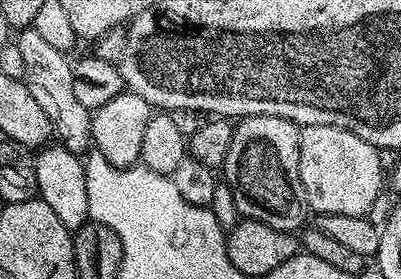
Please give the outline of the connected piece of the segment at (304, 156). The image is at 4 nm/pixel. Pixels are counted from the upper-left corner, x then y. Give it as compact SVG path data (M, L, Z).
M332 125L302 127L300 141L300 181L304 185L306 206L318 215L346 214L348 217L365 216L374 207L382 191L382 159L379 148L373 147L356 133Z

